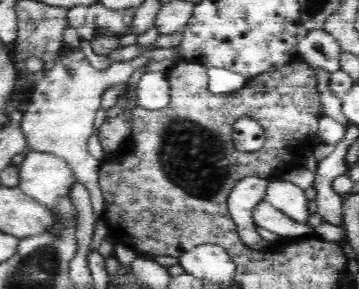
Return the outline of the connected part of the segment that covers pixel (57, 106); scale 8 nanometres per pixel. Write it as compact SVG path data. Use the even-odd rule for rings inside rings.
M66 45L58 51L54 67L48 72L42 72L42 79L36 83L32 95L29 95L28 107L21 121L22 132L28 142L27 148L50 152L64 159L72 168L76 181L88 188L92 208L98 218L102 218L105 207L99 186L99 173L103 161L94 158L88 152L87 143L94 135L94 119L100 107L100 97L112 85L128 82L132 73L136 73L140 67L146 67L152 61L162 59L181 59L181 55L175 47L152 48L130 61L112 62L107 70L98 71L90 66L81 50L71 50Z

